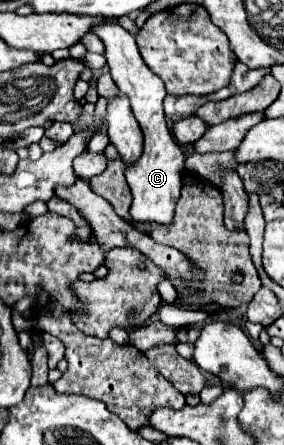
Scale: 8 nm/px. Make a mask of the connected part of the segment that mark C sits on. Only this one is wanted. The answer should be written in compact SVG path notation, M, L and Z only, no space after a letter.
M105 23L95 27L93 31L99 35L105 43L105 59L111 69L111 77L117 83L119 91L125 93L131 101L131 109L135 119L141 125L141 131L145 135L145 145L141 157L125 167L125 179L133 193L133 205L131 215L135 221L155 221L155 223L171 223L173 221L173 209L179 199L181 191L181 177L185 173L185 155L179 147L179 143L169 133L165 113L163 113L163 99L165 99L165 85L163 81L145 65L145 61L139 55L135 37L125 31L121 25Z

